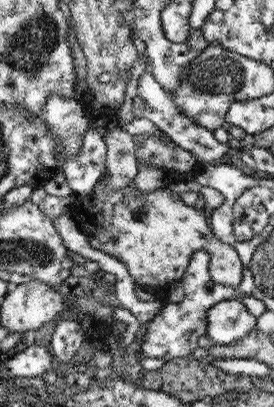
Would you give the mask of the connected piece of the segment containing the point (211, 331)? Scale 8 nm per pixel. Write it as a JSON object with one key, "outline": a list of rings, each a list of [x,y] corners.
{"outline":[[[229,299],[213,305],[207,311],[206,335],[216,345],[239,343],[256,328],[256,318],[238,299]]]}

